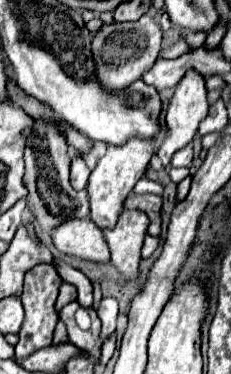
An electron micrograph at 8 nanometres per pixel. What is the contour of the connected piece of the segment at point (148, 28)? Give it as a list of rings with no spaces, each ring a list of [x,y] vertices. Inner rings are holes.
[[[141,16],[135,22],[113,22],[103,24],[99,32],[93,34],[91,52],[95,60],[95,74],[105,92],[121,92],[129,88],[135,80],[143,78],[145,72],[155,64],[161,50],[161,28],[149,16]]]

